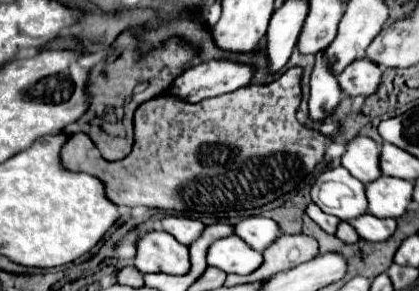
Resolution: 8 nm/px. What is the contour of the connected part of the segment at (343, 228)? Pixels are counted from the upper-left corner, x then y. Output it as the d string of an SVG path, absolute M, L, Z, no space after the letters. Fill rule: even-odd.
M341 221L341 223L339 223L335 235L337 235L341 241L345 241L345 243L357 243L357 241L359 241L357 231L355 231L347 221Z

